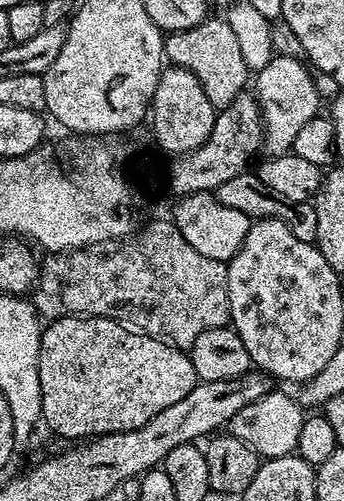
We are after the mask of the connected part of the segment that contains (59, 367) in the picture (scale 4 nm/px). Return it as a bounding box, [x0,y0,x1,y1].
[39,316,199,440]

